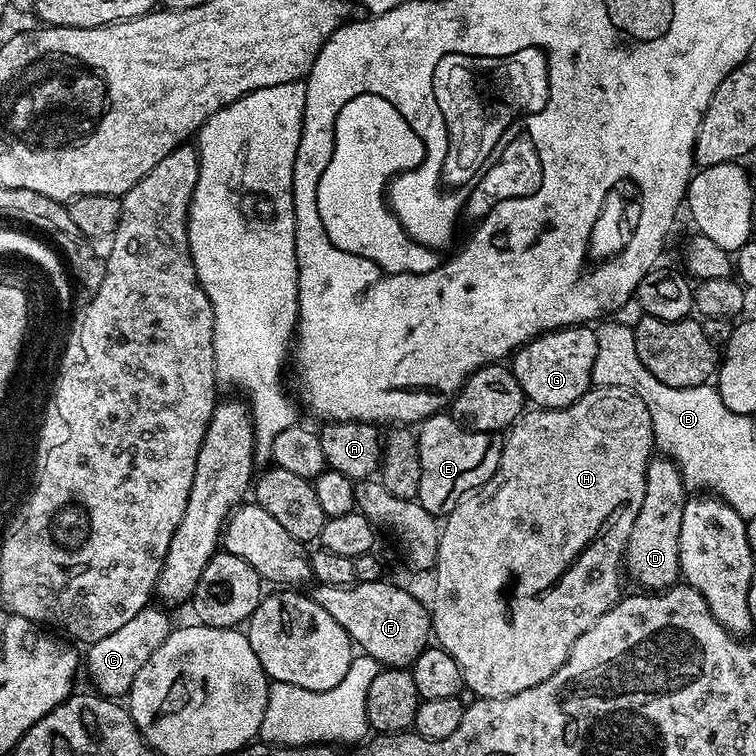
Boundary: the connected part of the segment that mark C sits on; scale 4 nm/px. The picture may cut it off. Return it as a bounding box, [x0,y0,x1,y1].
[87,606,174,698]

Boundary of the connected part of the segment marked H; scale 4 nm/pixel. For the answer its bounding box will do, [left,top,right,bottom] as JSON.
[430,386,654,700]

